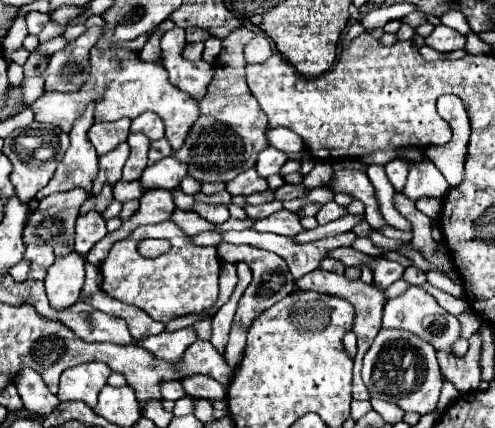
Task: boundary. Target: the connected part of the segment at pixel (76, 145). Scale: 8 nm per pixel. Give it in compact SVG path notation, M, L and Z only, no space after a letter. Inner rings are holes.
M91 103L85 109L85 113L75 121L73 129L69 131L71 145L69 145L63 161L57 165L57 171L55 171L53 179L49 181L49 185L37 193L37 199L43 199L57 191L69 191L75 187L83 187L83 189L91 191L91 183L97 175L97 159L99 159L95 147L87 139L87 131L95 123L93 109L95 109L95 105Z

